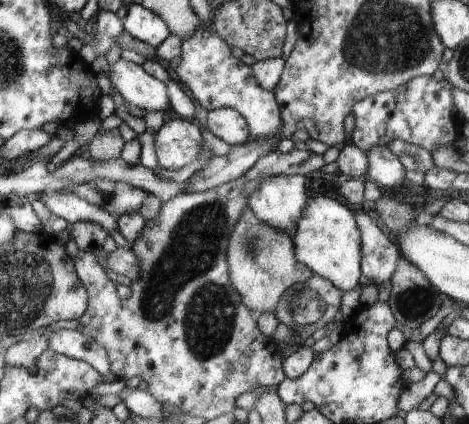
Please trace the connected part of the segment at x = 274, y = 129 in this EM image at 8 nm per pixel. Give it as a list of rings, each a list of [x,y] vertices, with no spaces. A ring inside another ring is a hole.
[[[197,26],[195,32],[181,44],[181,62],[175,68],[179,82],[191,92],[193,100],[208,112],[219,108],[229,108],[239,112],[247,122],[249,139],[266,138],[275,140],[281,132],[283,122],[279,104],[273,90],[264,90],[253,78],[251,69],[242,60],[232,55],[229,46],[215,30]]]

